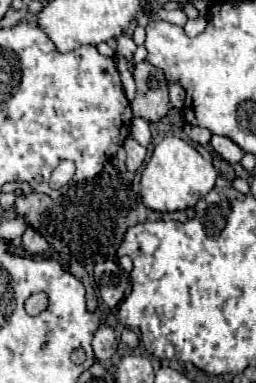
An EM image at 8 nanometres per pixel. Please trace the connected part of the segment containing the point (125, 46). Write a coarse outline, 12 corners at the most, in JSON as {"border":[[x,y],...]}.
{"border":[[127,35],[117,39],[117,51],[129,61],[135,43]]}

